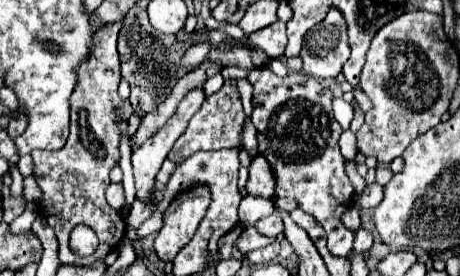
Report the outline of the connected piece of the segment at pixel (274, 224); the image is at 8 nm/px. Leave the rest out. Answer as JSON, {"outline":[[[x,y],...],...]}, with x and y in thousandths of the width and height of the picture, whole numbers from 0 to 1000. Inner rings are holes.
{"outline":[[[598,768],[589,783],[576,783],[567,797],[559,797],[554,826],[576,848],[576,855],[607,855],[615,841],[615,804],[611,804],[611,783]]]}

